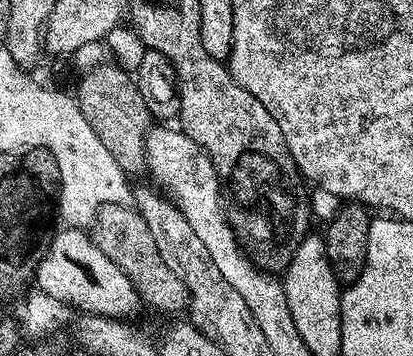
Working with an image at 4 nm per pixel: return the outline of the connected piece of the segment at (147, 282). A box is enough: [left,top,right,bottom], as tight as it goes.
[93,203,190,312]

